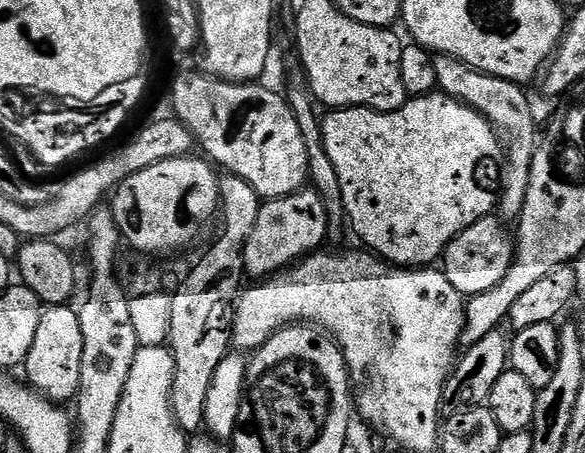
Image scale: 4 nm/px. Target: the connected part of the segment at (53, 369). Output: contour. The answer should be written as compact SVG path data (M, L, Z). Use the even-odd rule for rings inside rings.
M71 305L62 307L48 306L41 317L41 325L37 325L37 338L33 340L33 349L29 349L29 357L25 364L26 382L40 395L52 403L67 405L79 393L81 381L81 321L78 310Z

